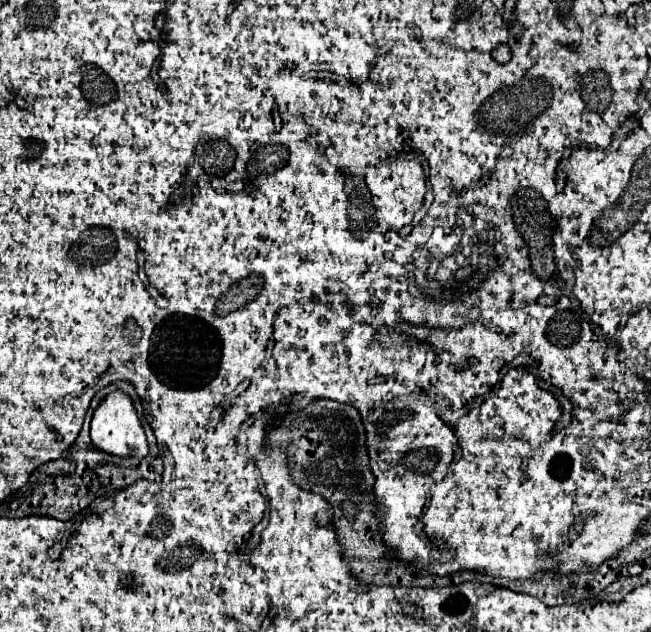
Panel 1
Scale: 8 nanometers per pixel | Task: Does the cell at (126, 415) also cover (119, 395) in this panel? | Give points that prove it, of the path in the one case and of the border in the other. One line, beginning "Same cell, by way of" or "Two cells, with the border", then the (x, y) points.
Same cell, by way of (123, 405)

